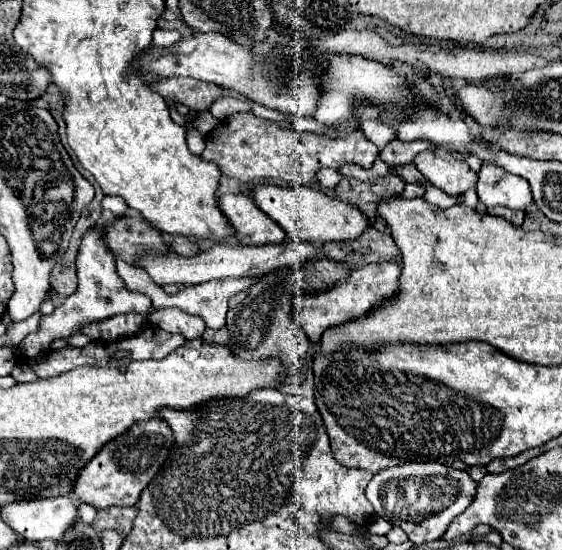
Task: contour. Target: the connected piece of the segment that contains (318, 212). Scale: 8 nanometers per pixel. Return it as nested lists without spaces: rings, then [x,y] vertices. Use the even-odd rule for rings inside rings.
[[[257,185],[251,193],[255,205],[279,223],[285,233],[289,233],[295,241],[345,241],[355,239],[369,225],[365,215],[355,207],[339,201],[337,197],[329,197],[319,189],[311,187],[277,187],[277,185]]]

